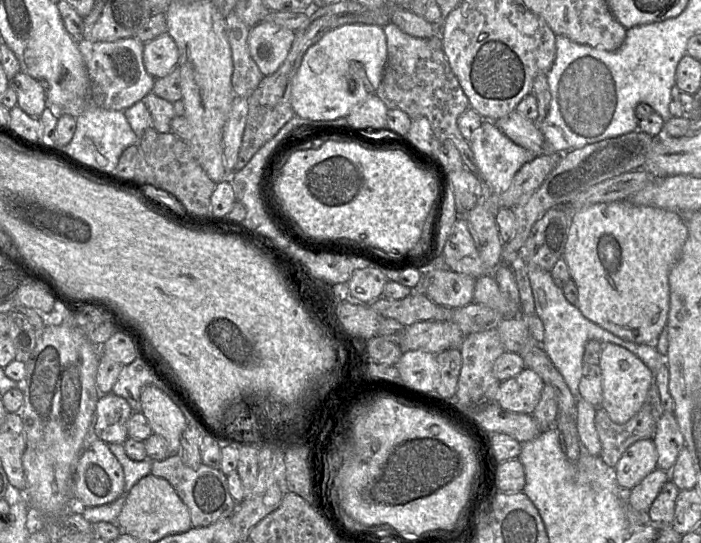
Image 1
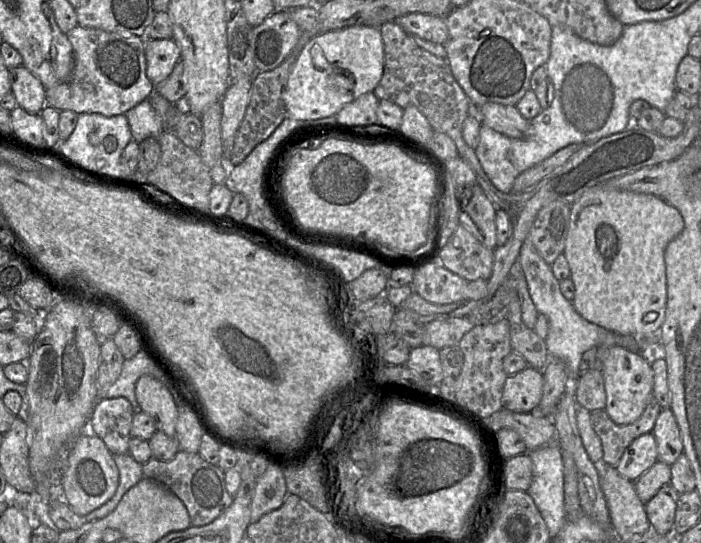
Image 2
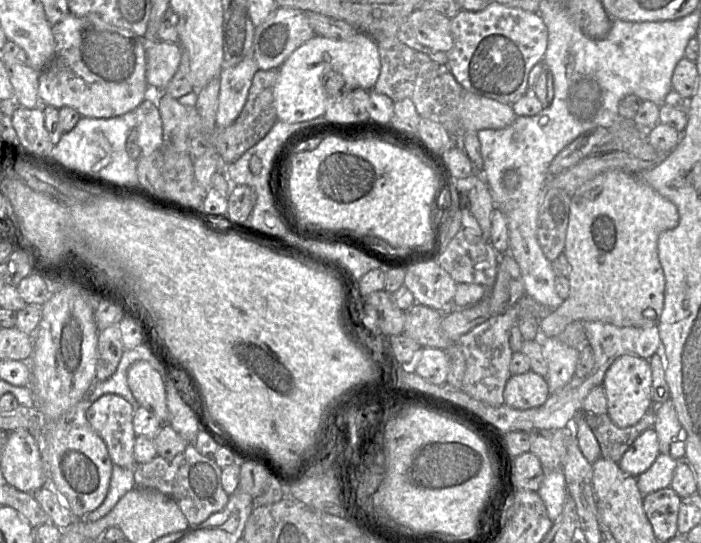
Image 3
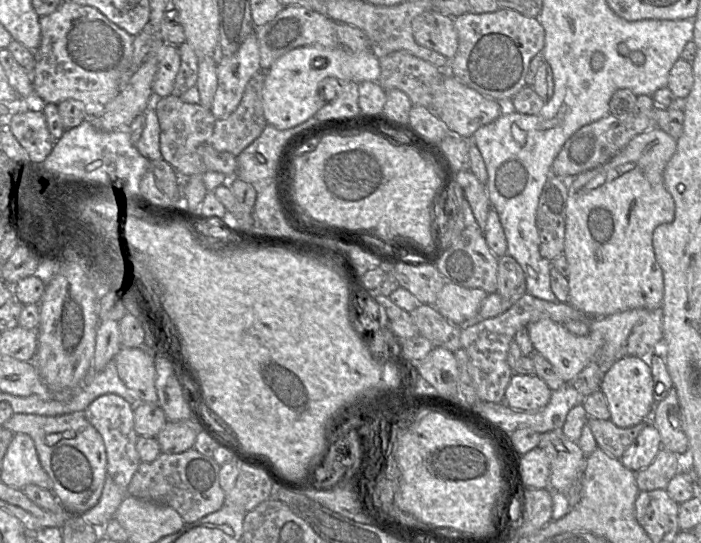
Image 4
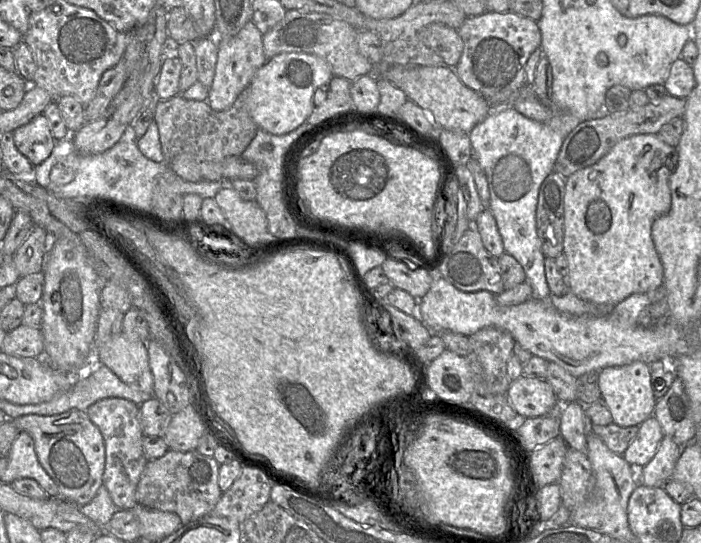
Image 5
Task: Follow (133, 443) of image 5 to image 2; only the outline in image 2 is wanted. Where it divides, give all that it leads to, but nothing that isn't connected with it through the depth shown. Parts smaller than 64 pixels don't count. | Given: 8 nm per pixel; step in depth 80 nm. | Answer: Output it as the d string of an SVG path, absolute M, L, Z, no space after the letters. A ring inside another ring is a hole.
M100 398L89 414L86 431L98 436L112 454L129 453L133 415L126 398Z

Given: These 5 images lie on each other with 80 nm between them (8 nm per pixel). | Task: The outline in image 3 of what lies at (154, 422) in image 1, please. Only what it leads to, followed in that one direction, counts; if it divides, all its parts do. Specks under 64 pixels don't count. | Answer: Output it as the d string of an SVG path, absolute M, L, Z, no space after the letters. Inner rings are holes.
M147 361L134 362L127 370L127 384L138 404L169 424L165 380Z

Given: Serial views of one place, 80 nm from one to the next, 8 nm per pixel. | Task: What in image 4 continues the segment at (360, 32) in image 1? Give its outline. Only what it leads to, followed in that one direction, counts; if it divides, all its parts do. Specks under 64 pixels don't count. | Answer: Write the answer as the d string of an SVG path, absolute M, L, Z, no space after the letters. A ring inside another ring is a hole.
M305 46L290 50L278 58L266 71L262 89L263 114L267 124L279 130L296 127L313 118L316 112L336 97L335 90L327 97L319 96L320 82L326 78L362 83L378 81L381 73L379 58L372 51L350 52L343 46L333 49Z

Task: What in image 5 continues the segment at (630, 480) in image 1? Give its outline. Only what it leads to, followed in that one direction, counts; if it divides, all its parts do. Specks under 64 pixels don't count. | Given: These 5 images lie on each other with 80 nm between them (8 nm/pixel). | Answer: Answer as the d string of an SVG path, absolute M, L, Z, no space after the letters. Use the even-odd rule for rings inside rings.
M654 415L648 417L639 425L635 438L625 450L624 460L635 469L644 467L656 454L663 437L664 433L658 420Z

